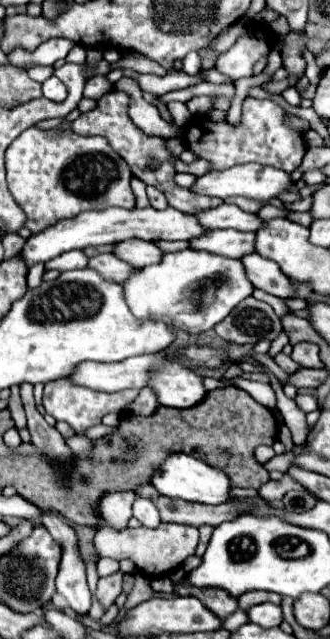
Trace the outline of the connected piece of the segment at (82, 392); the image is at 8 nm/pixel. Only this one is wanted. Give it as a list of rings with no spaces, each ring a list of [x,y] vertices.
[[[59,379],[59,381],[51,381],[51,383],[45,385],[43,407],[57,421],[69,423],[77,435],[85,435],[85,431],[89,427],[99,425],[105,415],[109,415],[113,411],[123,411],[125,407],[129,407],[129,403],[133,403],[137,399],[137,395],[139,395],[139,389],[125,389],[125,391],[117,391],[117,393],[101,393],[101,391],[91,391],[87,387],[73,385],[67,379]]]

